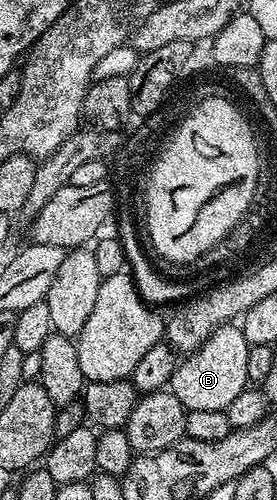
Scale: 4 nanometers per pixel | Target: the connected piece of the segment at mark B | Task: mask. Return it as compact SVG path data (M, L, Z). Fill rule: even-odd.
M225 325L210 333L210 337L206 337L197 351L177 362L170 390L174 397L178 397L178 401L182 401L185 412L198 409L228 410L230 401L234 401L234 397L238 397L238 393L249 386L246 377L246 353L249 346L243 326Z

